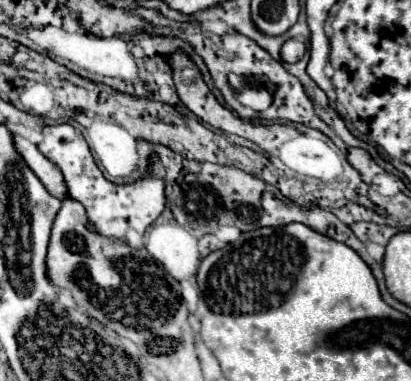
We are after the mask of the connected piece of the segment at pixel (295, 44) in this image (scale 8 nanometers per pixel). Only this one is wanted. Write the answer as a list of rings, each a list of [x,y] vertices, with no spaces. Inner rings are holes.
[[[290,38],[290,40],[286,40],[286,42],[284,42],[280,56],[282,56],[282,60],[284,60],[284,62],[294,64],[294,62],[298,62],[298,60],[304,56],[304,52],[306,52],[306,44],[304,44],[304,42],[300,42],[300,40]]]

